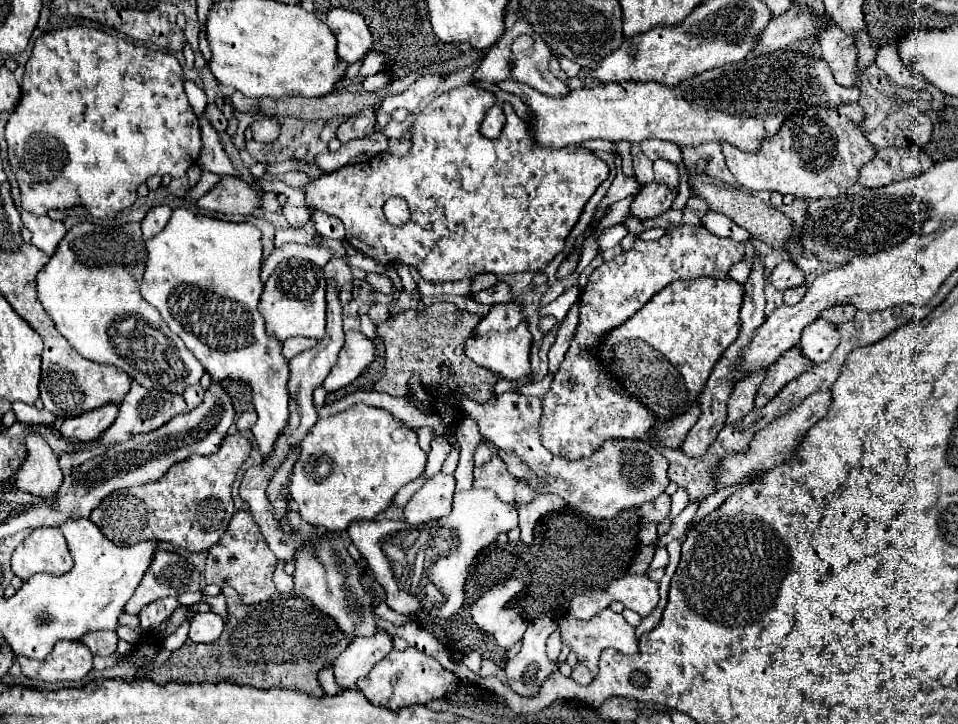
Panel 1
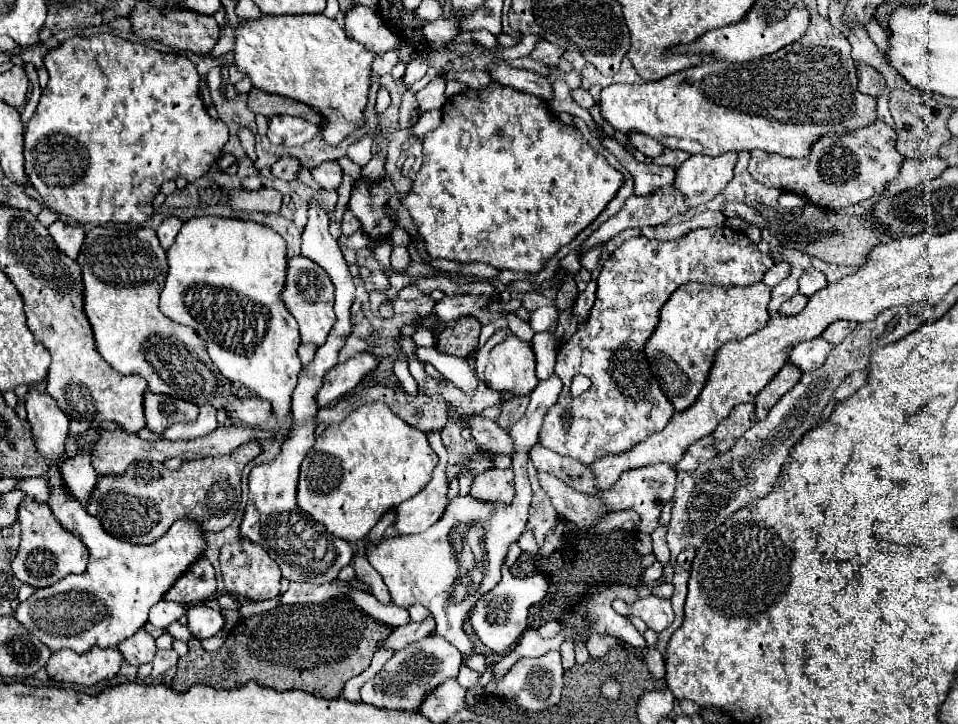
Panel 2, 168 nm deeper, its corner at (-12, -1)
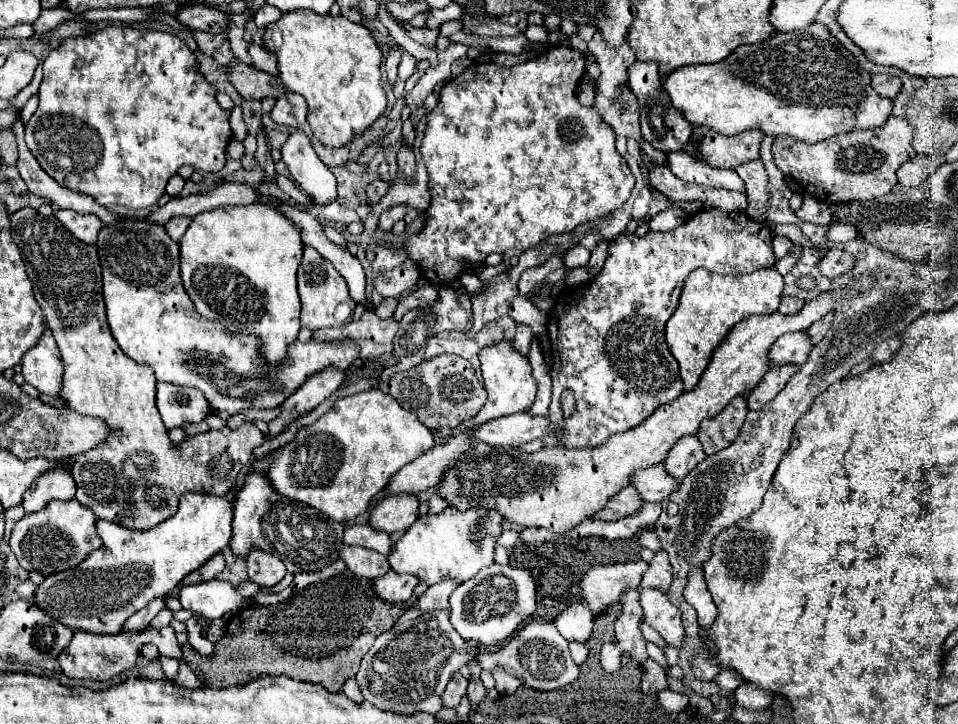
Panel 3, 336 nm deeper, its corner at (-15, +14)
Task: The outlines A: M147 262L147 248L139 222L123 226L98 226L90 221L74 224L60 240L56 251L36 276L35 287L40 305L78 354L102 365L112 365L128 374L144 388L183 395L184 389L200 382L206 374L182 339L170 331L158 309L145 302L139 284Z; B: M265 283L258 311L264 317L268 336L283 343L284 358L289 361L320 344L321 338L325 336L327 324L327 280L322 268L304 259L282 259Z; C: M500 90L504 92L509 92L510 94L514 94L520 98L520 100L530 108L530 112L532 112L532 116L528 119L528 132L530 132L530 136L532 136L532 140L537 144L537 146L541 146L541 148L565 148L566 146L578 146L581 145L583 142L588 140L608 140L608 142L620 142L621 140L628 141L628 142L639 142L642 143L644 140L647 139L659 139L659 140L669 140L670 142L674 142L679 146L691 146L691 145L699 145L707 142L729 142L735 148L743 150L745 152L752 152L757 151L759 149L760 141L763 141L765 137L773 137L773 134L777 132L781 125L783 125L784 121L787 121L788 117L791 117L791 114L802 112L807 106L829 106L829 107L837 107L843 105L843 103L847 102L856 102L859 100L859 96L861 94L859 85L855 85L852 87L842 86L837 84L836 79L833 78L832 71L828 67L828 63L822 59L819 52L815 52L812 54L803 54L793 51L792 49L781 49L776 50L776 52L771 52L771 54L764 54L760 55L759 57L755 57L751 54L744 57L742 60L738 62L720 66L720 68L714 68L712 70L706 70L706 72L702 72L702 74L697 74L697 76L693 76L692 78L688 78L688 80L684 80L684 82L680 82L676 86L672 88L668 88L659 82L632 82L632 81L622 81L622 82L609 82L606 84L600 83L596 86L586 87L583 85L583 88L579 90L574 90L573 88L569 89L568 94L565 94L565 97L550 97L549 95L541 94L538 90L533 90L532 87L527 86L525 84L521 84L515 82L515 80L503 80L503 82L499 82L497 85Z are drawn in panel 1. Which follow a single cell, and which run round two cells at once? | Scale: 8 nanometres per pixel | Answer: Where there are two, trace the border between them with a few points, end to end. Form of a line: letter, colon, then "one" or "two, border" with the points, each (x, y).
A: one
B: two, border (320, 339), (318, 337), (295, 335), (282, 342)
C: one

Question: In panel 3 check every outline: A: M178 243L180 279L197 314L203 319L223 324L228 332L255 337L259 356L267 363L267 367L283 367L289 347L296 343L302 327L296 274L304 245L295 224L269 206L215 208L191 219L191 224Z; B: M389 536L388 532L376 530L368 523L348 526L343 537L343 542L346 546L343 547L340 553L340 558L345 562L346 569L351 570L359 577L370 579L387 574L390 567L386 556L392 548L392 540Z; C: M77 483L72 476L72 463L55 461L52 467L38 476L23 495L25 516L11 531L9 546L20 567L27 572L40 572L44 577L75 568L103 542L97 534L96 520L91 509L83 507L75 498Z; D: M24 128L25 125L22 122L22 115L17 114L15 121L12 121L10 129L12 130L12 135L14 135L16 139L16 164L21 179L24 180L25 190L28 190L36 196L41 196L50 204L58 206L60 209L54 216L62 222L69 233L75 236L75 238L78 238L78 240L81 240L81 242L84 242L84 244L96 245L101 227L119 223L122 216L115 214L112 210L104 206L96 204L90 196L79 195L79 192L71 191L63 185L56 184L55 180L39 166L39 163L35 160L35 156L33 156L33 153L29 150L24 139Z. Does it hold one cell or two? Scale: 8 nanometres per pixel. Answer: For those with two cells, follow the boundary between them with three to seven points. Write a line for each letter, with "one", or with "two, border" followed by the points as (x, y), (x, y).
A: one
B: two, border (346, 545), (355, 544), (373, 549), (385, 556)
C: two, border (74, 498), (65, 500), (51, 499), (37, 511), (26, 513)
D: two, border (60, 209), (70, 208), (75, 211), (93, 213), (104, 224)

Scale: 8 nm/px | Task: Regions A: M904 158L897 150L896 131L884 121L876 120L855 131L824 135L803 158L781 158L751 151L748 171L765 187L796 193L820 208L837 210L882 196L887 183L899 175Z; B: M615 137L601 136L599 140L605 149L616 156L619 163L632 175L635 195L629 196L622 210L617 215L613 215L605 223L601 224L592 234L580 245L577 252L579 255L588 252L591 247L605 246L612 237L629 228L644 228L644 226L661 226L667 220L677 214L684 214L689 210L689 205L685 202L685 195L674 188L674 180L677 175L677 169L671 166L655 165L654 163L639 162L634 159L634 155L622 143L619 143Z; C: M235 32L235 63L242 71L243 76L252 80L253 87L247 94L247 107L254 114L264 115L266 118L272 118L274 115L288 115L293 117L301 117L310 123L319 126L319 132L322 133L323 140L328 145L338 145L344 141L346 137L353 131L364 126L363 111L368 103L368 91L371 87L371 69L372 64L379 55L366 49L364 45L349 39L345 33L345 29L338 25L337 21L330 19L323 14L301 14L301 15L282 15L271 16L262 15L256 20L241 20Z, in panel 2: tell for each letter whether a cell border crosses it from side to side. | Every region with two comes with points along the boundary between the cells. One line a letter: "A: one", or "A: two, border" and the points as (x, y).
A: one
B: two, border (672, 186), (662, 186), (648, 194), (635, 195)
C: two, border (253, 87), (260, 88), (265, 92), (288, 96), (311, 106), (322, 119), (320, 126)

